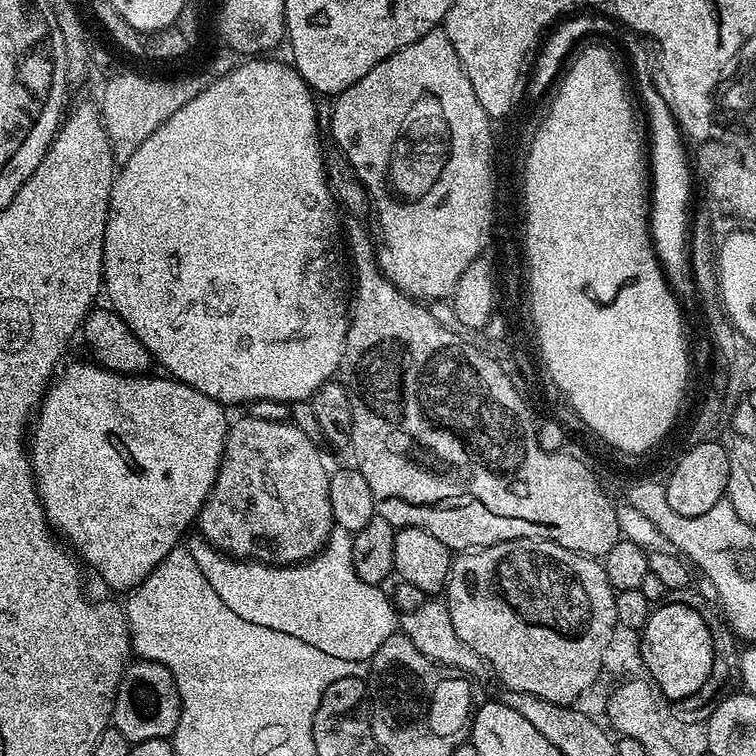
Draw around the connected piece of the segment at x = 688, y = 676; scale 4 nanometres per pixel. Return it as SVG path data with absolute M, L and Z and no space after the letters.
M661 603L649 611L648 621L640 632L640 659L646 672L648 668L647 675L654 681L659 695L671 702L694 694L694 690L706 682L714 650L709 621L704 620L703 614L688 604L668 603Z

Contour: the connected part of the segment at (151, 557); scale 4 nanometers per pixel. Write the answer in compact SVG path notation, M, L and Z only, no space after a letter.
M95 362L72 364L68 369L66 368L59 373L58 378L53 379L49 384L43 400L40 401L38 419L35 421L35 424L37 423L36 433L33 436L31 433L30 436L30 459L32 461L32 477L36 480L36 493L40 495L40 504L44 508L44 517L48 520L49 525L71 545L75 555L87 567L89 564L114 591L127 594L148 577L150 570L154 570L154 566L158 566L158 562L162 562L162 558L166 558L166 554L170 554L170 550L178 547L189 531L187 528L191 524L193 527L197 523L202 506L206 502L209 490L214 486L216 475L220 469L224 453L224 438L228 434L230 416L224 413L227 412L225 405L186 386L182 381L171 379L164 374L159 374L160 376L152 376L153 374L123 376L122 373L111 372L110 369L102 368Z

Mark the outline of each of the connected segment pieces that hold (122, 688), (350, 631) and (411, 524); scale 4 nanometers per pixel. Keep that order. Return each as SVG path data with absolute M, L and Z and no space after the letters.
M133 659L122 674L112 724L132 744L147 740L168 740L178 726L180 695L172 672L153 660Z
M333 527L324 548L312 559L287 566L238 560L219 552L203 536L192 535L186 540L190 558L194 558L214 594L218 594L238 618L246 618L246 622L254 622L254 626L290 634L310 642L310 646L318 646L318 650L334 658L361 662L371 661L378 646L382 646L386 638L397 635L396 605L389 593L383 592L383 587L358 578L352 557L353 533L345 528Z
M374 494L374 506L376 515L386 518L392 527L417 528L426 530L426 534L434 534L438 542L442 542L449 550L475 550L488 548L492 544L501 544L503 540L526 540L526 530L530 530L532 520L520 518L520 516L508 516L494 512L490 506L484 506L484 500L476 496L470 496L468 502L456 498L436 498L430 502L412 502L404 496L384 496L380 498Z

